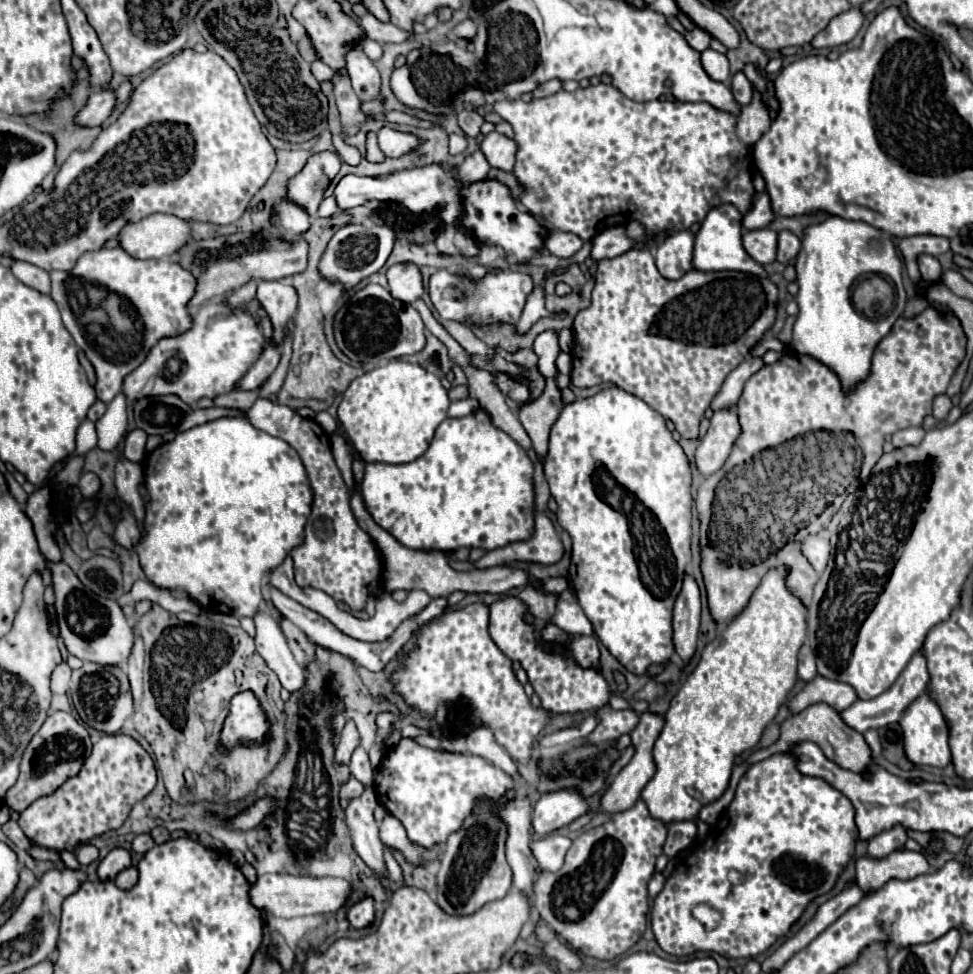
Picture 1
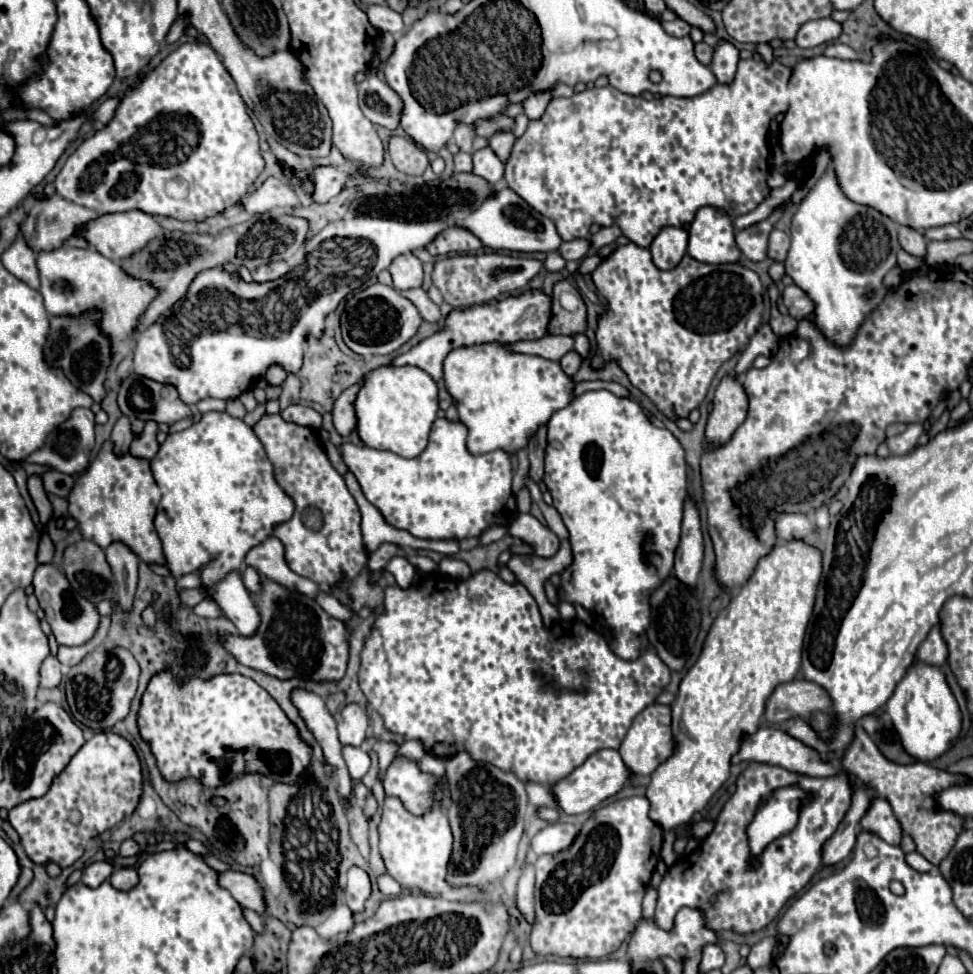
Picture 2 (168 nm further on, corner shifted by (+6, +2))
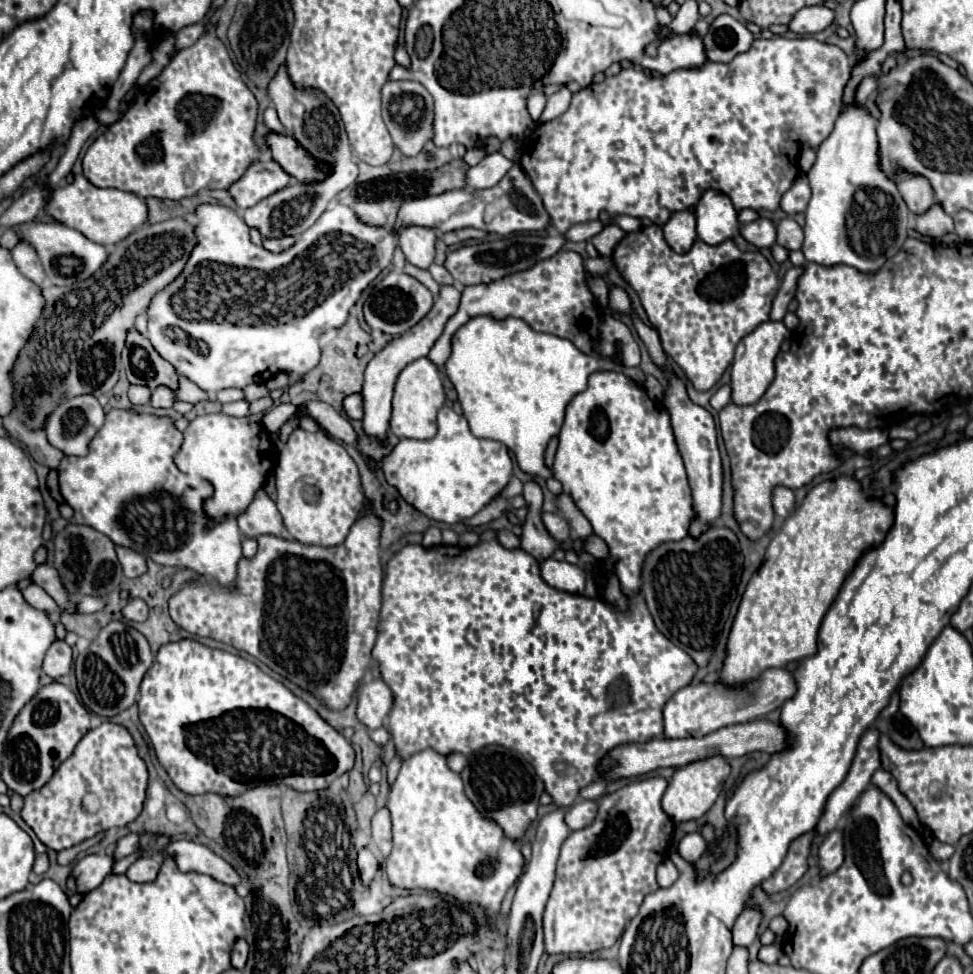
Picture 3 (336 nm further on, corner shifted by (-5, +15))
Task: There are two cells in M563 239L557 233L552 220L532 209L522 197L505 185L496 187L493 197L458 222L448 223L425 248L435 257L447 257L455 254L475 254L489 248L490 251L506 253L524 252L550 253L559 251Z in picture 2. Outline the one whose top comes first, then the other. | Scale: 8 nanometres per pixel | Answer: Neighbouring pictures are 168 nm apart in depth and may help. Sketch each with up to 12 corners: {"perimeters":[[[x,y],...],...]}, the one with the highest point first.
{"perimeters":[[[503,184],[458,224],[490,251],[559,251],[552,220]],[[458,222],[425,248],[437,258],[484,251],[482,241]]]}

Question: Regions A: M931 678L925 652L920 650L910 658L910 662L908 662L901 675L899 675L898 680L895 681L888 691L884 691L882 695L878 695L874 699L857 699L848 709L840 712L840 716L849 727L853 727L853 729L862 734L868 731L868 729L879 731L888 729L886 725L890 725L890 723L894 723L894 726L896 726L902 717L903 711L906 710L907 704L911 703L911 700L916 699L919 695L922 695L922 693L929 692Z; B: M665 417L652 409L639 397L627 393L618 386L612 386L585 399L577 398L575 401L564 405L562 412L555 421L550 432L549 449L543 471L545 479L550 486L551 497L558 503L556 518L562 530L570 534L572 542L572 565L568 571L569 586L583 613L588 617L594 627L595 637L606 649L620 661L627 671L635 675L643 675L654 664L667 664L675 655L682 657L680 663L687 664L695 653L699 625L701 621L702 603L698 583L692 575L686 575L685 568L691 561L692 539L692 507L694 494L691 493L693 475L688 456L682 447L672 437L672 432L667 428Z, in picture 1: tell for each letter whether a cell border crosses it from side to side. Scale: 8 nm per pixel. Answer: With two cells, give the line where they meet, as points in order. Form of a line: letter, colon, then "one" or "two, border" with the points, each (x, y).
A: one
B: two, border (684, 573), (681, 588), (676, 595), (672, 608), (672, 644), (675, 654)

